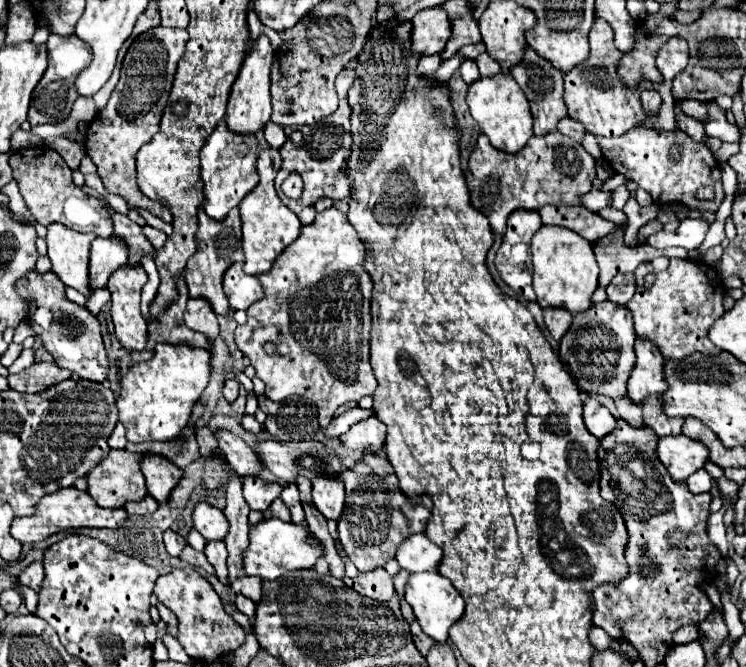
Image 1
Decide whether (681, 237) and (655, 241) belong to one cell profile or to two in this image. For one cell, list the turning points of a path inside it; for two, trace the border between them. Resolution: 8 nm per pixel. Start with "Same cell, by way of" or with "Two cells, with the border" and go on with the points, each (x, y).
Same cell, by way of (668, 240)

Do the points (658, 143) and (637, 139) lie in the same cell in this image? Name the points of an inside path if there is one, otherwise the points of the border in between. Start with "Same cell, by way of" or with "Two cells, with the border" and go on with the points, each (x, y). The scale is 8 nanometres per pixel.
Same cell, by way of (647, 147)

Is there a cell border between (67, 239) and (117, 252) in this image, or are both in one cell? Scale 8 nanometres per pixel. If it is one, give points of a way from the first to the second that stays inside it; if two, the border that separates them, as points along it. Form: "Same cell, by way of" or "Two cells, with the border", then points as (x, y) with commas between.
Two cells, with the border (89, 294), (90, 288), (88, 287), (88, 261), (90, 256), (90, 247), (92, 241), (98, 237)

